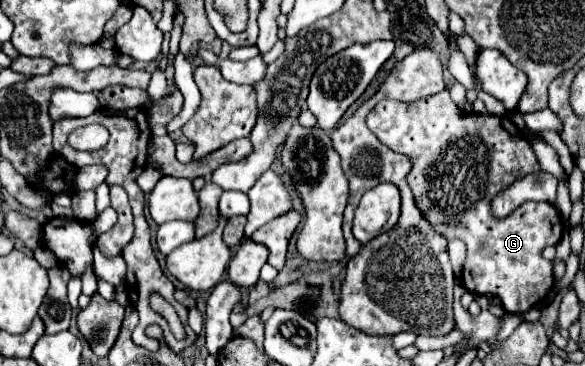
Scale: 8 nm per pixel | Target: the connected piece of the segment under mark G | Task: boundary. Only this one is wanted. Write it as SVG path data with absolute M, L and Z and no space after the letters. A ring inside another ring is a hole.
M446 91L412 103L384 99L368 113L366 123L384 145L412 159L408 185L420 213L424 213L424 219L446 239L462 239L466 243L468 253L462 271L464 287L474 295L498 297L506 311L528 311L530 307L542 303L554 287L554 275L552 263L542 259L540 253L546 245L556 245L562 239L564 223L558 209L548 207L546 202L528 201L502 219L494 217L490 211L490 199L496 197L496 193L504 191L512 185L512 181L524 177L526 173L540 171L532 145L524 135L520 135L520 129L508 117L462 113Z

